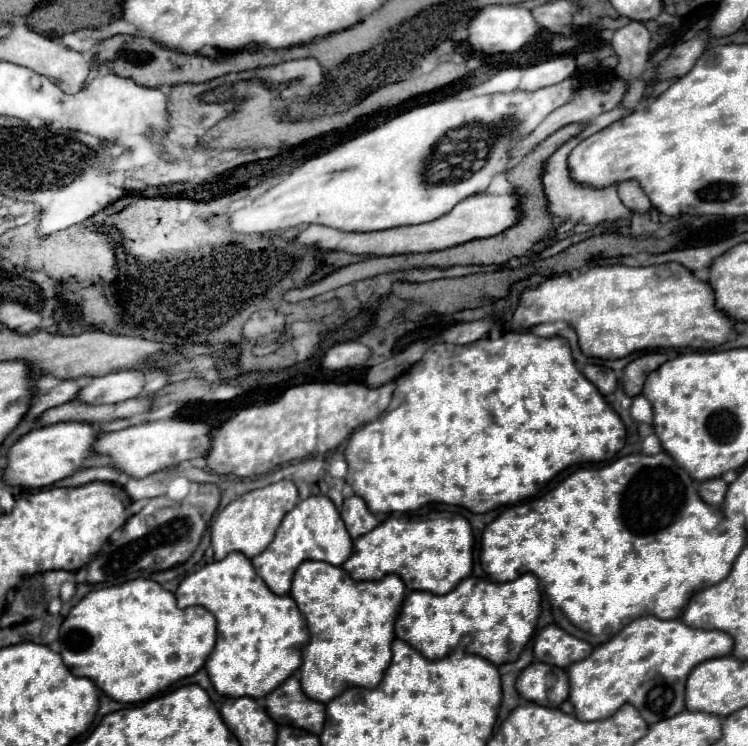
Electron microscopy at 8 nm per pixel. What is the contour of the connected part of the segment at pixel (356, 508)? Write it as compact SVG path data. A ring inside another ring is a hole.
M360 496L346 498L340 508L340 516L354 540L378 526L378 518L368 510L366 502Z

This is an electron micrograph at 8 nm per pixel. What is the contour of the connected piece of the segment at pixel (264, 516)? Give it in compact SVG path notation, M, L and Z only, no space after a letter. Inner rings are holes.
M280 480L276 484L256 488L230 502L224 510L215 514L209 525L214 560L220 561L226 558L230 552L242 552L246 558L258 556L262 550L266 550L266 546L274 538L286 512L290 512L290 508L294 508L296 504L298 504L298 488L292 480Z

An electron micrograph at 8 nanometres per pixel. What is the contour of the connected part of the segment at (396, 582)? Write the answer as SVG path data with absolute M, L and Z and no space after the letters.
M308 560L308 562L302 562L302 564L298 566L298 570L294 572L294 580L292 580L290 596L296 600L296 604L298 604L300 612L302 612L302 616L306 618L306 626L308 626L308 632L310 632L310 640L308 640L308 642L302 646L302 650L300 650L300 652L302 652L300 684L302 684L302 690L306 692L306 696L310 696L312 700L318 700L318 702L326 704L326 702L330 702L334 696L342 694L348 686L376 688L376 686L380 684L380 680L382 680L382 676L384 676L384 672L386 672L386 668L388 668L388 664L390 664L390 660L392 660L390 644L392 644L392 640L394 640L394 620L398 618L398 608L402 606L404 594L406 594L406 586L404 586L404 584L402 584L402 580L400 580L398 576L394 576L394 574L384 576L384 578L382 578L382 580L378 580L378 582L356 582L356 580L352 580L352 578L342 570L342 568L332 566L332 564L326 564L326 562L312 562L312 560Z

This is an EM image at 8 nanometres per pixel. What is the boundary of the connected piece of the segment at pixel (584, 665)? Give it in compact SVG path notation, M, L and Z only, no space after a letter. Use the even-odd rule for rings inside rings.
M642 616L622 628L612 640L596 646L592 654L568 668L570 678L570 702L574 706L574 716L582 722L602 720L612 716L626 702L638 708L640 716L654 724L658 720L676 716L684 710L684 684L690 670L702 660L728 656L732 652L732 636L722 630L696 630L686 626L682 620L658 620L654 616Z

